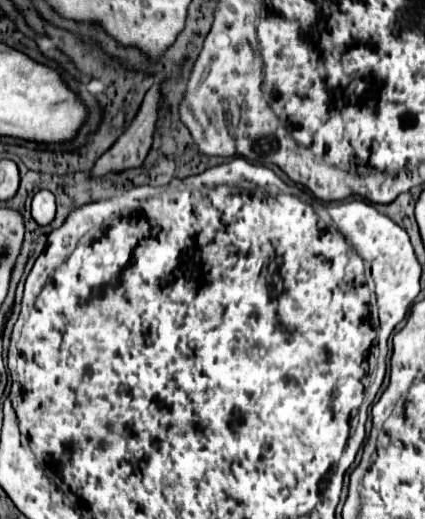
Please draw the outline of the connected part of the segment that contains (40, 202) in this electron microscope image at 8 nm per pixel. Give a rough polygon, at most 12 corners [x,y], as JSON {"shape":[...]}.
{"shape":[[39,191],[31,203],[31,215],[39,225],[55,219],[55,197]]}

